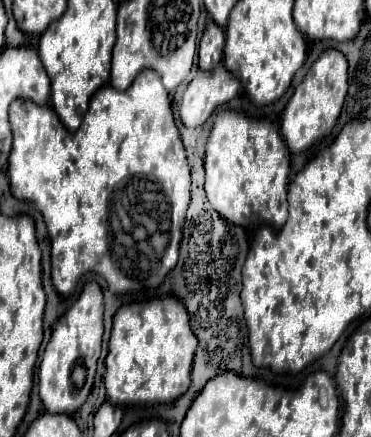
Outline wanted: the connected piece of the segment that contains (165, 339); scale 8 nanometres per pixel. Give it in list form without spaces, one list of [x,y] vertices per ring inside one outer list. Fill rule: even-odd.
[[[167,295],[123,305],[113,317],[109,353],[105,359],[107,399],[115,405],[175,401],[189,387],[195,349],[197,337],[191,329],[187,309],[183,309],[177,297]]]

